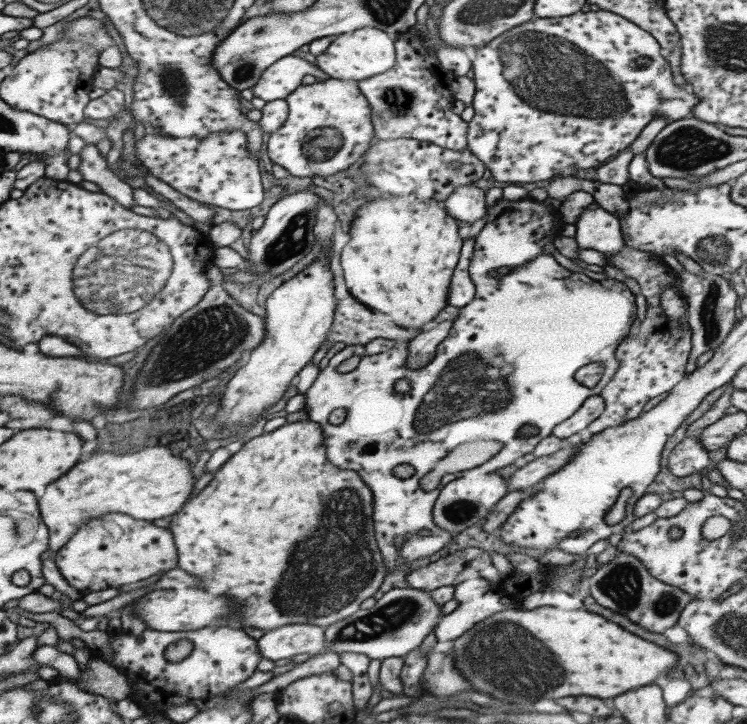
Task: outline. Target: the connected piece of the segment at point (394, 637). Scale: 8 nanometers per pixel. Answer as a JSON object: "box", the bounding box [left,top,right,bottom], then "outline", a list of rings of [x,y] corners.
{"box":[324,586,442,661],"outline":[[[411,586],[391,589],[382,594],[371,608],[359,608],[353,614],[324,627],[324,645],[328,652],[350,656],[357,653],[370,660],[383,661],[391,656],[403,658],[434,630],[442,615],[441,605],[426,590]]]}

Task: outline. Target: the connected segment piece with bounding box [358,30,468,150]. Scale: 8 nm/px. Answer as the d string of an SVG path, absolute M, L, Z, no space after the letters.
M407 30L392 38L392 68L358 83L359 92L371 109L370 121L375 138L415 139L432 142L447 150L465 150L467 123L451 111L454 100L447 84L453 74L440 67L436 56L415 30Z

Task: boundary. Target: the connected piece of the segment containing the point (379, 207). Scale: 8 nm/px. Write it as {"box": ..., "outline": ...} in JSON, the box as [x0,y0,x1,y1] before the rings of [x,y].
{"box":[339,194,462,337],"outline":[[[387,194],[385,198],[365,202],[355,212],[349,226],[349,240],[339,252],[342,285],[357,302],[381,313],[389,324],[409,330],[413,337],[422,332],[422,326],[433,320],[447,305],[449,281],[462,246],[462,238],[459,237],[457,228],[455,218],[445,212],[441,201]]]}

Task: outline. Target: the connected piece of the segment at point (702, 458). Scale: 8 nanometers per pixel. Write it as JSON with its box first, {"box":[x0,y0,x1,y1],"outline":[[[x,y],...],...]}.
{"box":[667,433,709,476],"outline":[[[692,433],[673,447],[667,457],[667,463],[673,476],[689,476],[709,464],[709,452],[703,448],[698,436]]]}

